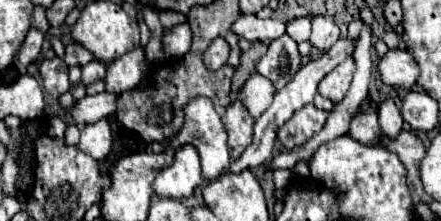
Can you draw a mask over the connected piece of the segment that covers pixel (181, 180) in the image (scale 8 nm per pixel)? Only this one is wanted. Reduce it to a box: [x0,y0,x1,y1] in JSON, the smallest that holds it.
[154,146,202,198]

